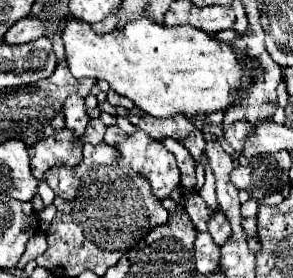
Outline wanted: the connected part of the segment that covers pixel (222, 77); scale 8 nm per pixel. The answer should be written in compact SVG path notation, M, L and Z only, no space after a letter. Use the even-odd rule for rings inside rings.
M70 19L62 41L74 77L104 79L112 91L128 97L136 107L154 117L224 113L234 107L234 95L248 93L254 87L254 59L238 59L232 43L190 25L166 27L150 19L136 19L118 33L96 35L88 23Z

